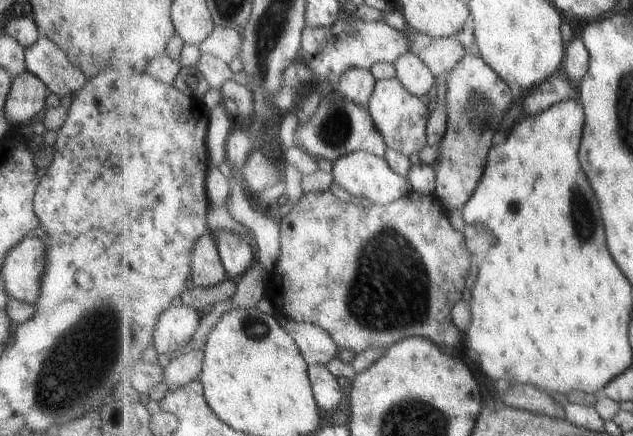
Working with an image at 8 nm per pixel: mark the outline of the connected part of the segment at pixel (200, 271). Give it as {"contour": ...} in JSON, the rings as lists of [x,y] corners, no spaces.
{"contour":[[[206,233],[193,250],[191,278],[195,286],[210,287],[227,282],[230,278],[219,255],[214,234]]]}

